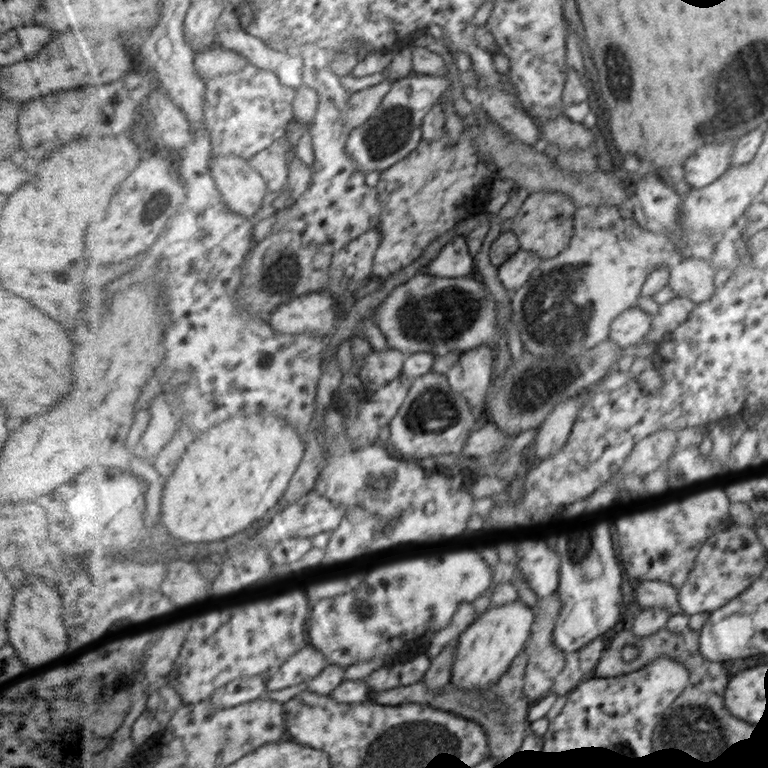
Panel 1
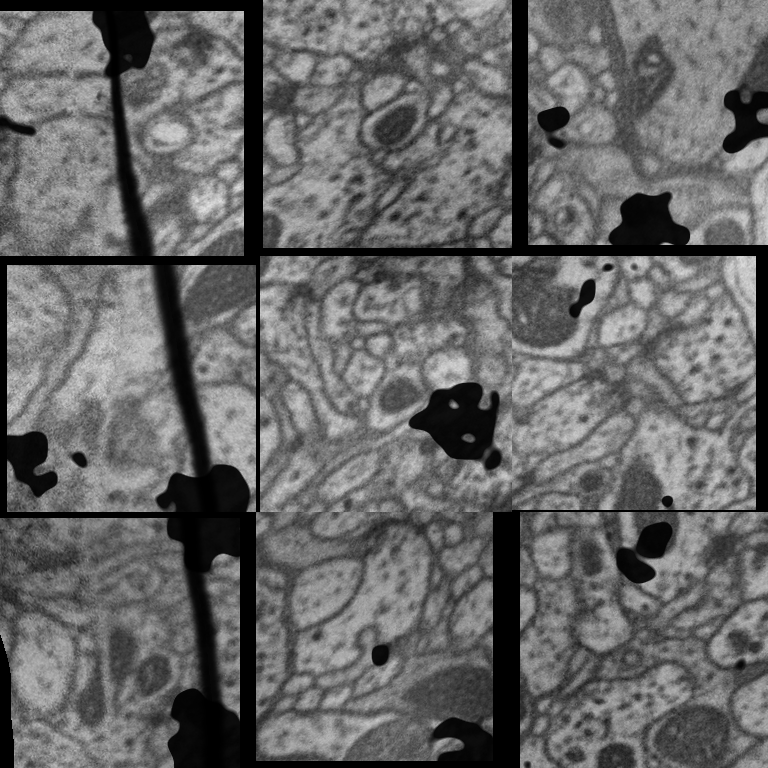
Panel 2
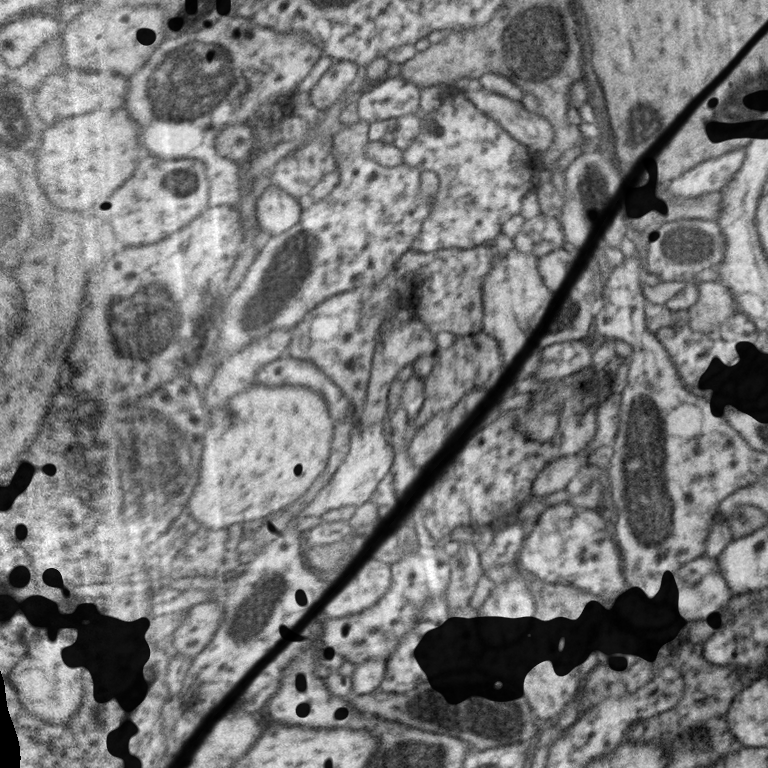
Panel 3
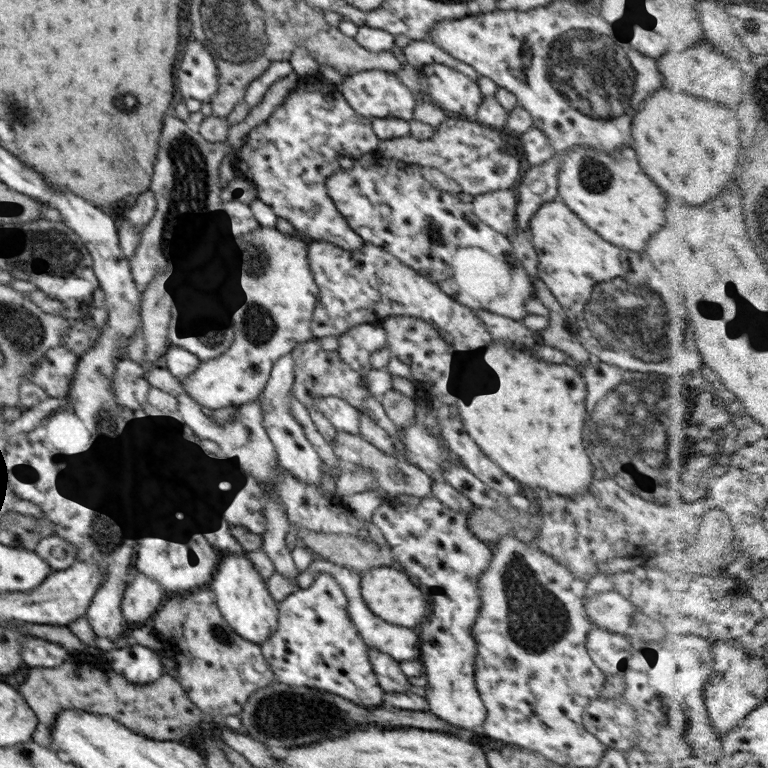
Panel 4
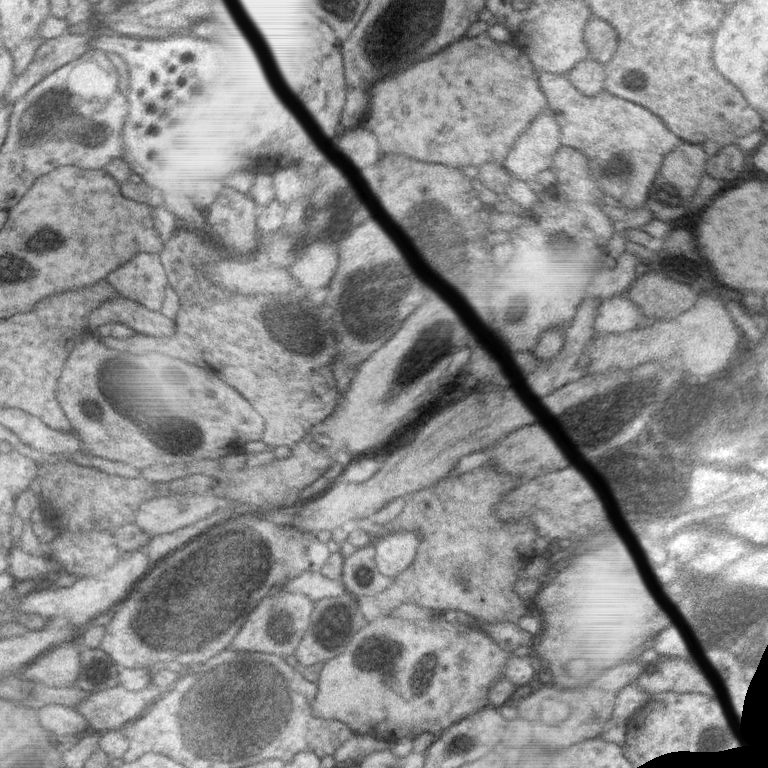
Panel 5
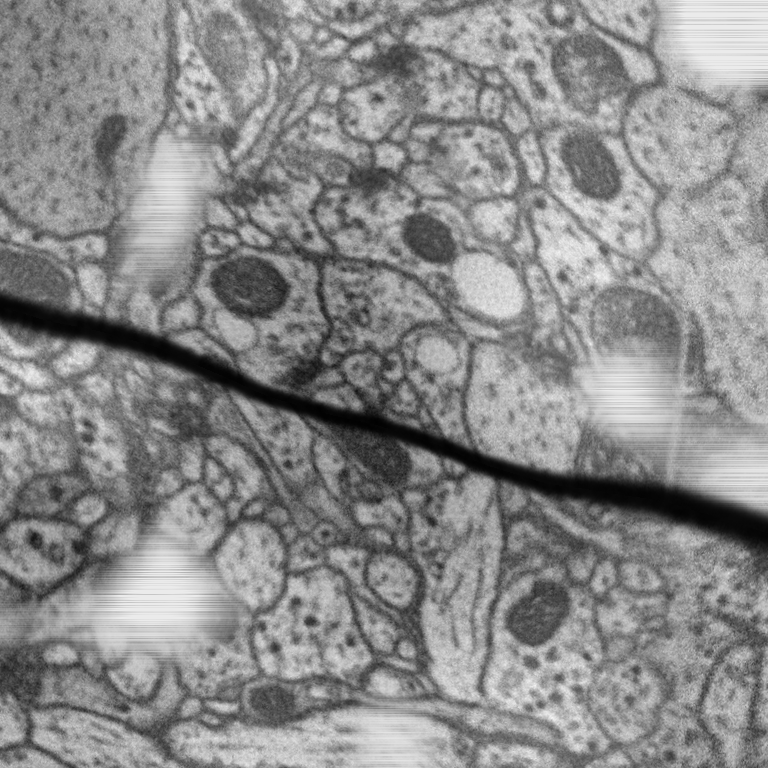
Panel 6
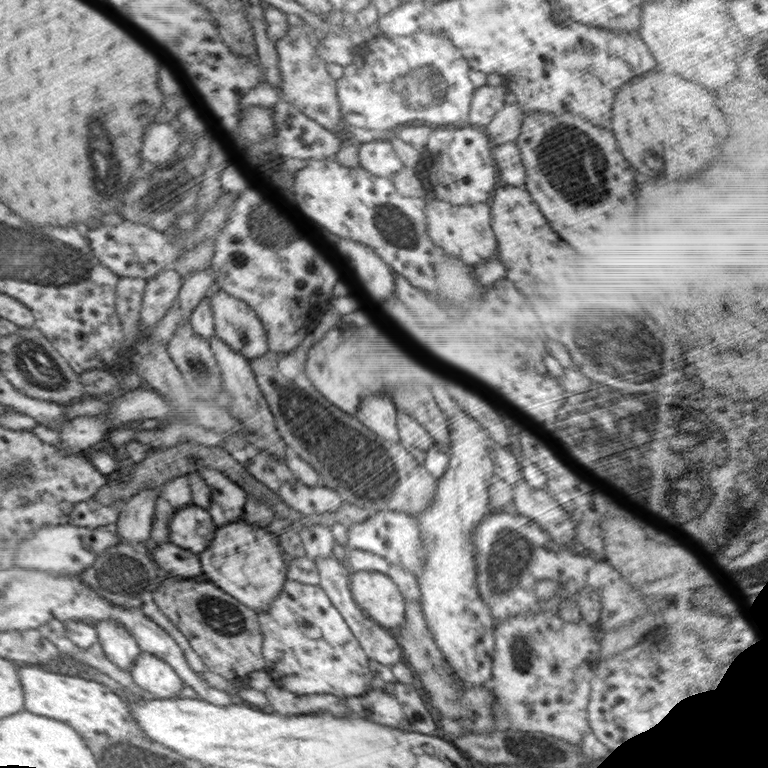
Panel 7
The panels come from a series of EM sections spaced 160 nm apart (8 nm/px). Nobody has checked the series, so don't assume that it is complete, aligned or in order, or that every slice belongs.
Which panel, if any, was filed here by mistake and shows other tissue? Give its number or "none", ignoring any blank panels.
5

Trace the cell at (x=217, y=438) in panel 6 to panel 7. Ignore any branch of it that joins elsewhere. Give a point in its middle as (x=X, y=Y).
(x=228, y=499)

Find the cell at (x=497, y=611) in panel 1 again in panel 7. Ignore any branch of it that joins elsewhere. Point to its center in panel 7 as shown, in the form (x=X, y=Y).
(x=245, y=561)

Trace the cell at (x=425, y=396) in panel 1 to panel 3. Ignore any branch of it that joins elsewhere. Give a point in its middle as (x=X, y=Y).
(x=425, y=445)

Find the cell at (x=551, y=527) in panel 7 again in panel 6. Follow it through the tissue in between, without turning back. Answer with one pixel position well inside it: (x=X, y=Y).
(x=437, y=362)

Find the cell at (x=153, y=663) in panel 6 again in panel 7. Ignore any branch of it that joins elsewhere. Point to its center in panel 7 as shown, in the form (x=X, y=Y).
(x=153, y=674)

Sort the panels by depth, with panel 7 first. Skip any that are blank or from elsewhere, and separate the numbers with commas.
7, 6, 4, 3, 2, 1

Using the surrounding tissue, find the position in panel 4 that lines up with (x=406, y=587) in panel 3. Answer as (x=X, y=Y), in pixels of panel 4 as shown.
(x=348, y=595)

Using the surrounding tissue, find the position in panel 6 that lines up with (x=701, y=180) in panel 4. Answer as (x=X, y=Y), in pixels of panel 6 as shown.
(x=703, y=190)

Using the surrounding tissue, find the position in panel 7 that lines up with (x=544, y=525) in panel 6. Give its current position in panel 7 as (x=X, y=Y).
(x=532, y=535)

